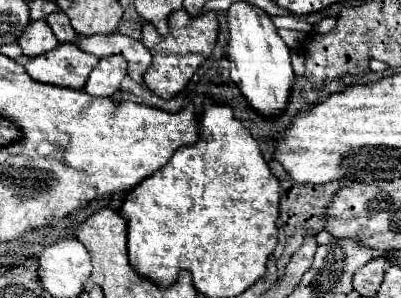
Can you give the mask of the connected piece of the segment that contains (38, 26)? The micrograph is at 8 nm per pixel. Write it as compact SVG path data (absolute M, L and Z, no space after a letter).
M37 20L31 22L27 26L27 30L23 30L23 34L19 36L19 46L23 50L25 56L41 56L49 50L53 50L57 46L57 38L53 34L53 30L47 26L45 20Z

